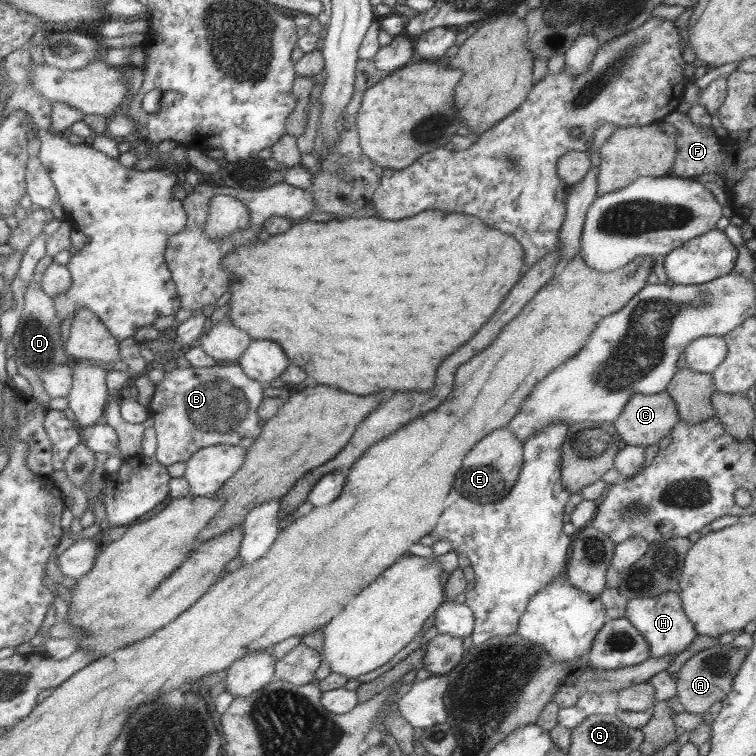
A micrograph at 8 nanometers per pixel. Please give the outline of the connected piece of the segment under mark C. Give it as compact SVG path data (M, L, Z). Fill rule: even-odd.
M665 390L654 395L641 395L639 393L631 395L613 423L616 433L620 434L620 440L625 445L645 447L657 443L660 438L670 434L671 428L678 420L676 404Z

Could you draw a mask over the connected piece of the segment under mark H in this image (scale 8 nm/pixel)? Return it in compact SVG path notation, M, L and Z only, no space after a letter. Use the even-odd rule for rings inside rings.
M661 592L651 598L628 599L625 607L625 619L647 641L651 657L660 657L669 653L677 654L696 636L693 624L687 620L680 597L675 592Z

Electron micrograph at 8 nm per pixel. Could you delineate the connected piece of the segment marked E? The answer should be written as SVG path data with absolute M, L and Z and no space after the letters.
M507 427L492 430L469 450L454 474L452 488L461 496L484 504L503 498L518 479L522 467L522 442Z

